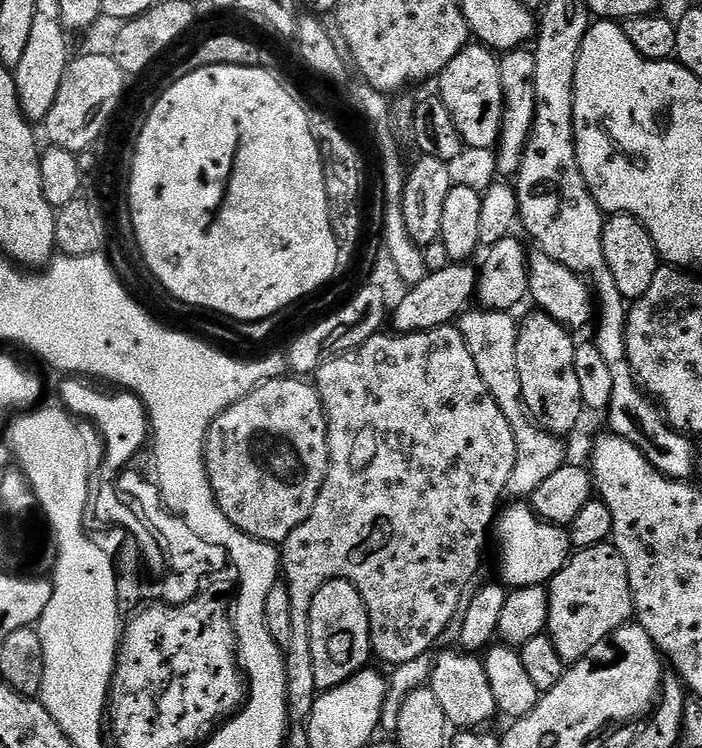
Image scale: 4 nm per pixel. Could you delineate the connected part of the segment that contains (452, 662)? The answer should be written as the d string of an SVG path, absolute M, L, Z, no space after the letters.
M455 650L435 657L430 686L437 696L449 725L456 730L480 730L492 719L497 719L494 690L490 690L490 678L486 678L486 666L479 655Z

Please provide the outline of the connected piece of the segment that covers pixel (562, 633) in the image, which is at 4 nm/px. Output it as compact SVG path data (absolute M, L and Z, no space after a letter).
M611 543L593 548L581 548L569 559L564 569L553 576L547 585L550 598L550 618L547 636L554 642L558 654L562 654L565 665L571 666L585 659L600 643L607 641L612 633L633 619L632 591L628 581L626 562L622 554Z

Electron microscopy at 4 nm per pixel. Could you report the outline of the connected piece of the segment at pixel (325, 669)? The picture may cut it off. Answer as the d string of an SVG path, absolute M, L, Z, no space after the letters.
M328 580L320 587L318 594L314 594L308 615L308 645L312 655L314 682L317 689L337 688L339 684L346 682L354 674L363 672L369 667L374 656L370 638L370 618L364 600L360 597L360 591L349 580Z

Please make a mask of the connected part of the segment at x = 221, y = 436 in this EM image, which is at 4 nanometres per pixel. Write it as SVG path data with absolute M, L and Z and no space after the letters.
M304 378L288 379L266 380L263 384L258 385L254 391L246 393L241 400L235 400L221 416L216 418L210 426L207 438L204 439L204 465L208 471L208 481L212 487L212 493L222 510L222 514L226 514L226 518L230 518L230 522L234 526L238 526L238 530L250 538L277 546L283 545L284 540L290 538L290 534L294 534L294 530L298 530L298 526L302 526L302 522L306 522L310 518L310 510L314 510L314 502L318 502L318 494L326 482L326 474L328 473L328 419L326 418L326 410L322 406L322 398L318 394L315 383L308 381L307 384L304 381L307 379Z

